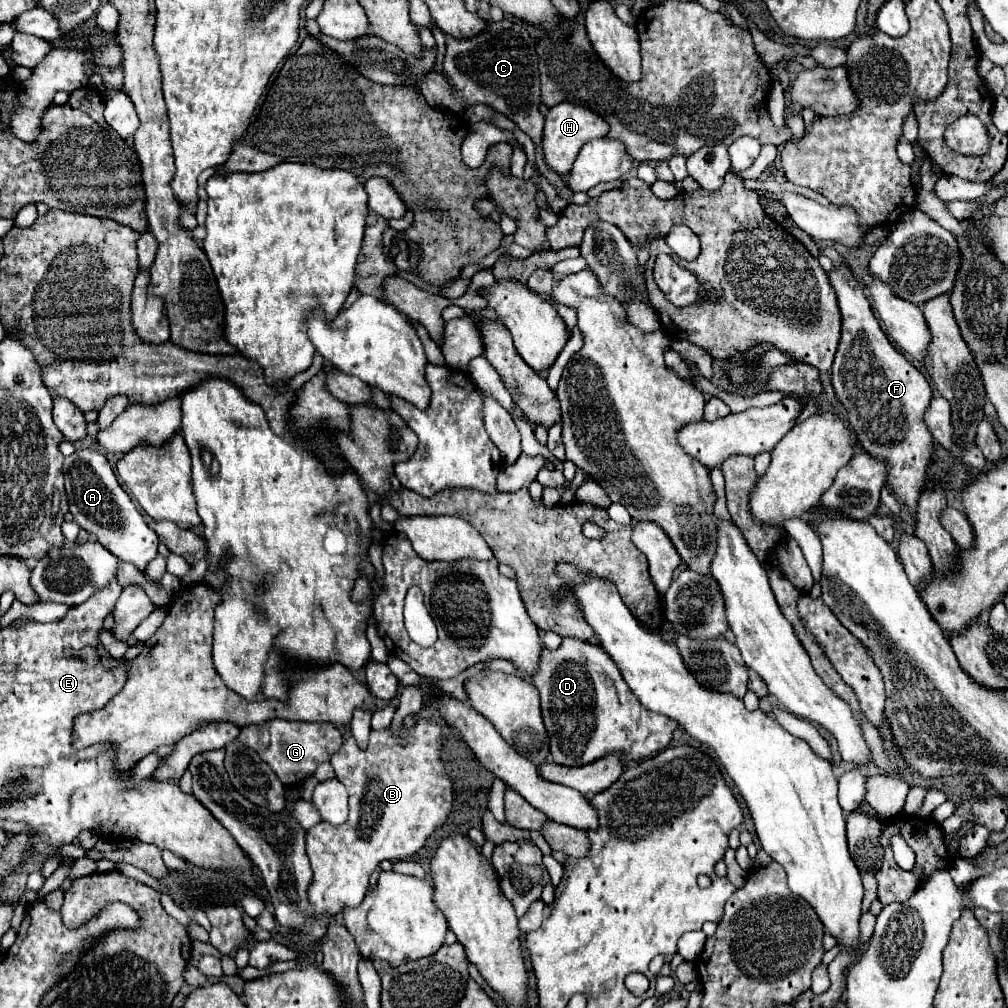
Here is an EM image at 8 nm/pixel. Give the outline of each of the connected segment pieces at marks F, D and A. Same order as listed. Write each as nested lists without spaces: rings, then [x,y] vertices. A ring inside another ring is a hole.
[[[836,264],[828,272],[828,280],[834,286],[842,314],[842,338],[830,370],[834,392],[848,412],[848,422],[864,452],[888,460],[890,476],[886,484],[914,512],[934,452],[932,436],[924,424],[932,388],[924,374],[890,344],[850,266]]]
[[[564,638],[560,648],[544,648],[532,684],[540,692],[550,754],[558,764],[582,766],[612,752],[620,752],[626,764],[650,758],[672,742],[672,732],[678,728],[674,720],[642,708],[612,658],[600,646],[584,640]]]
[[[76,450],[64,460],[66,494],[70,504],[70,514],[88,532],[92,532],[98,542],[118,556],[122,562],[134,564],[140,572],[146,572],[146,564],[158,554],[158,536],[148,528],[136,504],[118,484],[112,466],[106,456],[98,450]]]

